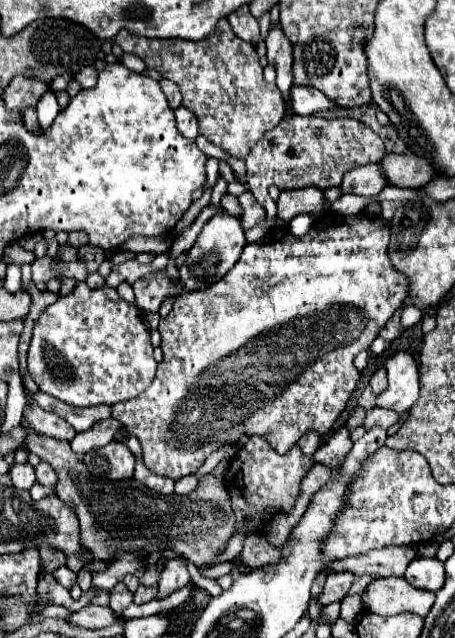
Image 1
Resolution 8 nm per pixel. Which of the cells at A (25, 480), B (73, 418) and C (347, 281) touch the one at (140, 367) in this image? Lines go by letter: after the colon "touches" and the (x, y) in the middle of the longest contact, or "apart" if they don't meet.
A: apart
B: touches (72, 405)
C: touches (142, 391)

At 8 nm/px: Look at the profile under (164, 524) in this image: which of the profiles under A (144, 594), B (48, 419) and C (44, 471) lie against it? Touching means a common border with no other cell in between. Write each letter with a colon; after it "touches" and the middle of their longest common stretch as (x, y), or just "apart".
A: apart
B: touches (48, 435)
C: touches (54, 470)

